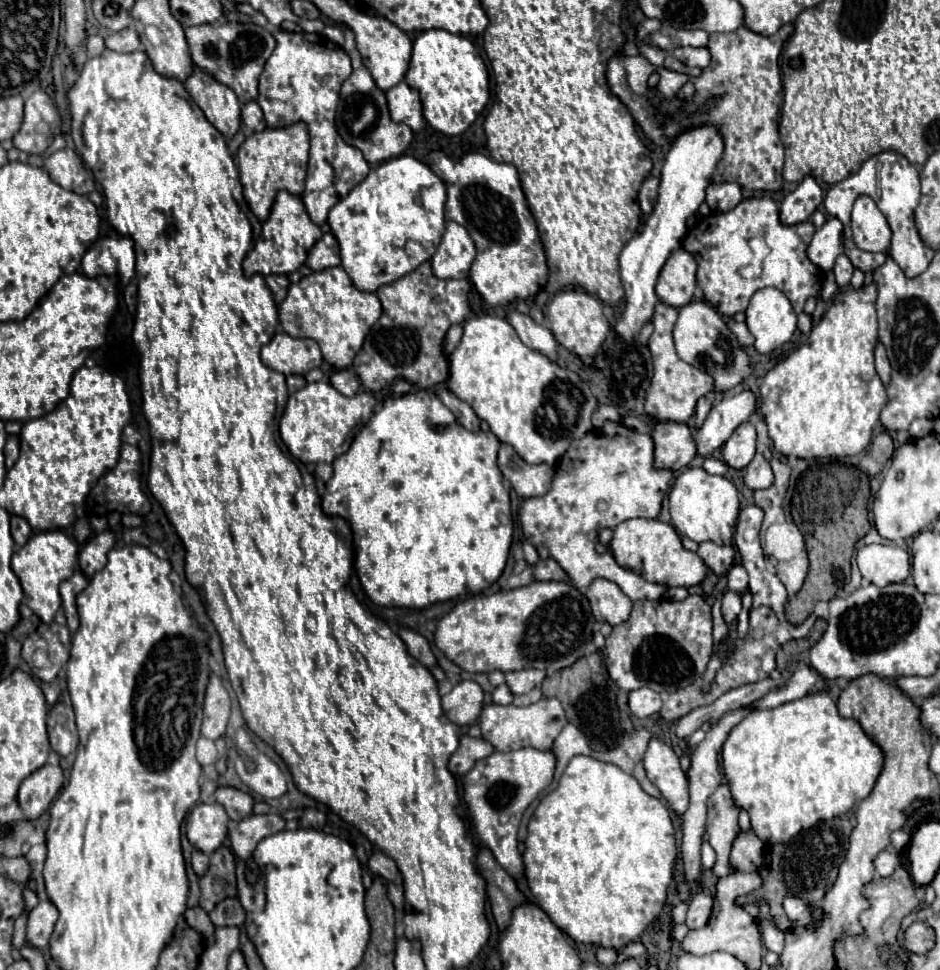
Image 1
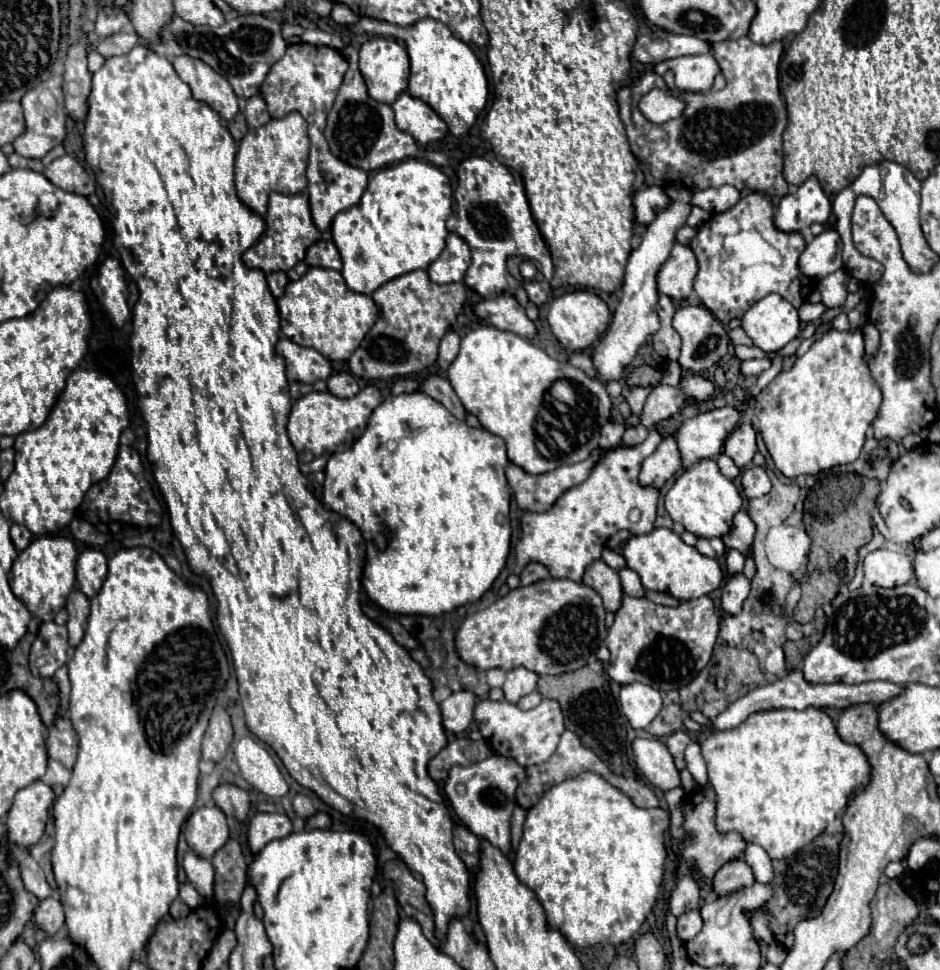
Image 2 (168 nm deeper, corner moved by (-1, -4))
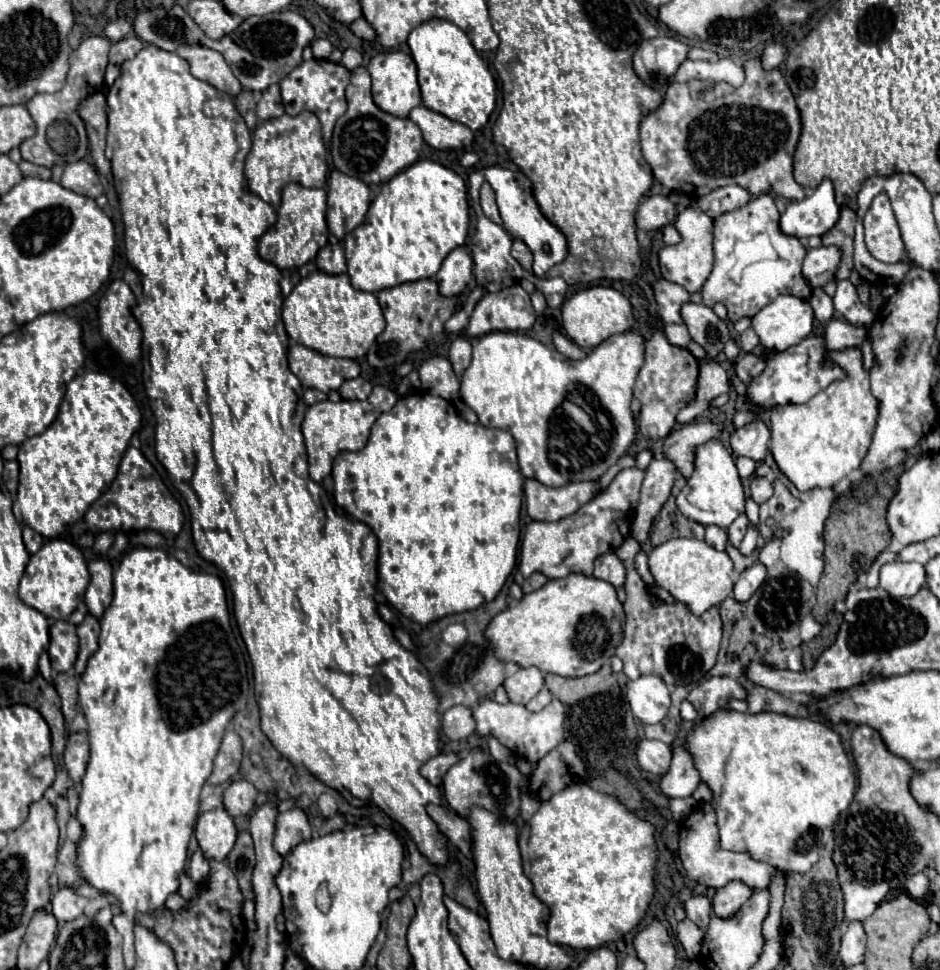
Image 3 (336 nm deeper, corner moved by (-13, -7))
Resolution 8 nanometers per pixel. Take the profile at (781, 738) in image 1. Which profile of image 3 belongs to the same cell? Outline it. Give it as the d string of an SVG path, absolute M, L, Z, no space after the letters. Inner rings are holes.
M718 710L710 718L706 718L704 722L700 722L698 726L692 728L692 732L688 734L688 740L686 740L686 748L690 748L690 752L694 756L694 766L698 768L700 778L710 786L710 790L714 794L712 804L718 814L718 830L720 830L722 848L734 850L734 852L750 852L756 860L762 860L774 868L780 868L782 872L808 872L818 862L820 848L830 840L840 812L844 812L850 806L854 792L856 792L856 774L854 774L854 764L852 764L850 754L844 750L838 732L834 732L832 728L828 728L824 722L818 722L818 720L794 718L794 716L776 714L776 712L740 714L740 712L732 712L732 710L730 712Z

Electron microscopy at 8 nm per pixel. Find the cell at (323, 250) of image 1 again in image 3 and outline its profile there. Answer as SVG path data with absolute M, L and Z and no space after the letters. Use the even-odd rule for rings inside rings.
M326 244L316 256L316 264L326 274L344 274L346 258L344 258L342 244Z

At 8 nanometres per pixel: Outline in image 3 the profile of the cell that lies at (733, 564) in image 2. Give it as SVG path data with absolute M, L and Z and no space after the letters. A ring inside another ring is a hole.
M750 526L750 532L746 532L746 536L744 536L744 540L742 540L742 544L740 544L738 550L744 556L750 556L756 550L756 546L758 546L758 530L754 526Z

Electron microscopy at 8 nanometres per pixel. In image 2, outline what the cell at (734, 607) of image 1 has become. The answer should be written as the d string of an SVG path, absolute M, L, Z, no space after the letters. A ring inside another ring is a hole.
M738 573L728 579L728 583L722 589L722 609L730 615L736 615L742 611L742 603L750 593L750 581L744 573Z

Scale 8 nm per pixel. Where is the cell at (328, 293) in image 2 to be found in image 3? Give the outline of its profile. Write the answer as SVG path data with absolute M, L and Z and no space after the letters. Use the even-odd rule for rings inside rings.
M314 272L294 286L290 296L284 300L282 318L288 336L320 354L336 358L362 358L378 334L384 330L384 314L378 298L370 292L354 290L348 274L326 274Z

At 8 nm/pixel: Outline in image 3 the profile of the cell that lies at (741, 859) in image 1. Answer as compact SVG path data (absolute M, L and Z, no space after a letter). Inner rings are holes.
M732 880L724 888L720 888L712 900L712 910L720 918L730 918L738 908L752 896L752 888L740 880Z

